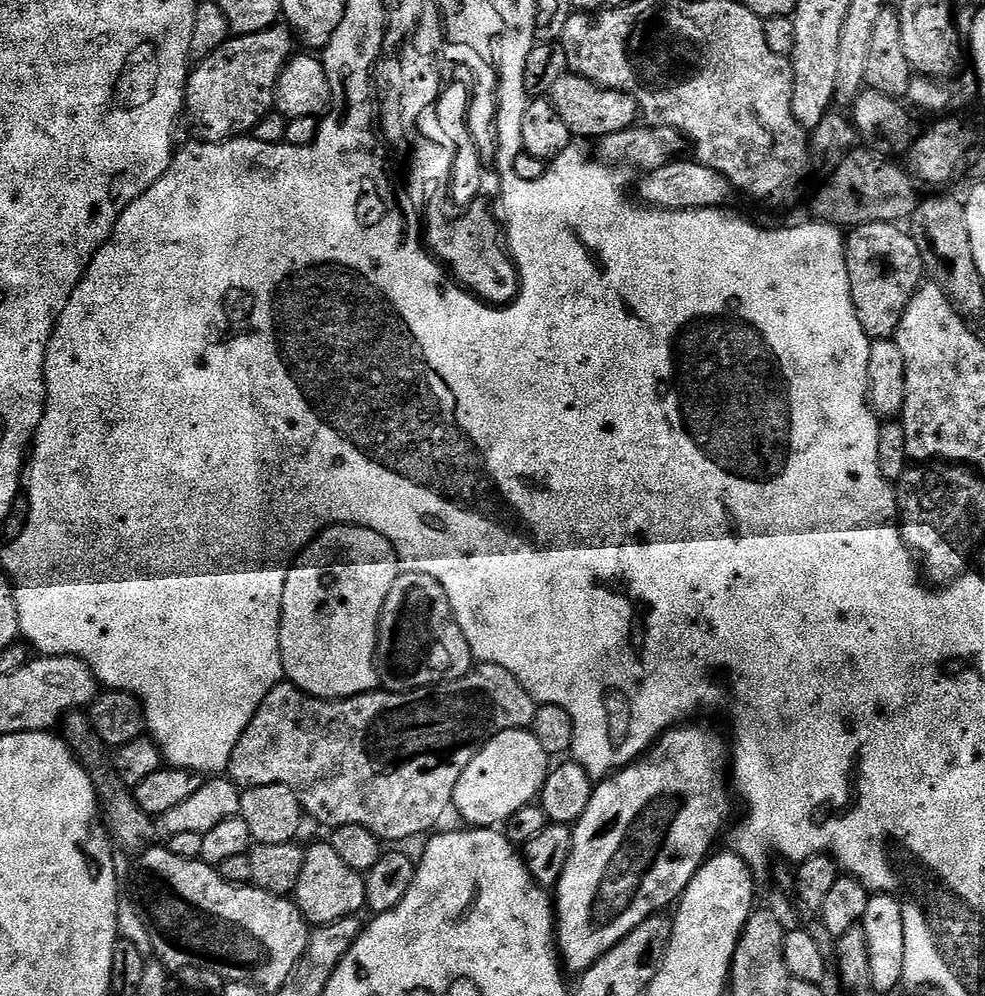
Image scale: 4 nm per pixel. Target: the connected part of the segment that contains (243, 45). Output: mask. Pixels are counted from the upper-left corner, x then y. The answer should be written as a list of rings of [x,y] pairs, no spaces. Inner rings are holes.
[[[273,26],[245,36],[233,35],[218,50],[199,61],[188,73],[188,88],[184,92],[184,107],[190,128],[206,144],[222,144],[233,138],[244,138],[255,133],[258,122],[276,107],[276,87],[282,70],[294,55],[291,28]]]

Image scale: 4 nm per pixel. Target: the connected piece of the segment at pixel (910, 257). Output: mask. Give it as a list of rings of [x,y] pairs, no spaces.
[[[870,222],[847,233],[844,257],[850,282],[850,298],[856,307],[858,322],[868,339],[891,340],[902,322],[906,306],[926,280],[924,259],[911,231],[904,232],[899,223]]]

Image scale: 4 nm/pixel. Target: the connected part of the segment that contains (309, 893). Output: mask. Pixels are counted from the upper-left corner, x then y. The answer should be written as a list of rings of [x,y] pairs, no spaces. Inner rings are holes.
[[[316,842],[304,853],[302,874],[298,874],[298,886],[294,893],[294,903],[300,909],[309,925],[333,924],[347,916],[356,916],[365,911],[364,876],[350,870],[340,855],[332,849],[331,843]]]

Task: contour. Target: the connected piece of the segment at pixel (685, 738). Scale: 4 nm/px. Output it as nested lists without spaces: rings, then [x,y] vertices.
[[[677,726],[663,733],[656,743],[648,749],[646,758],[635,764],[629,764],[627,768],[619,769],[615,774],[601,779],[595,785],[590,798],[590,806],[586,806],[586,814],[582,814],[580,821],[572,828],[570,862],[566,862],[566,870],[562,872],[562,878],[554,889],[558,951],[562,957],[563,967],[569,973],[583,974],[590,966],[594,966],[594,962],[598,962],[598,958],[605,956],[615,944],[622,942],[622,938],[626,938],[626,934],[630,934],[642,922],[646,922],[651,916],[671,909],[679,901],[681,894],[686,890],[686,886],[690,886],[690,878],[694,878],[694,874],[698,874],[704,861],[717,847],[717,845],[715,846],[716,839],[723,834],[724,827],[727,826],[728,819],[732,816],[733,793],[730,791],[730,780],[725,772],[726,744],[723,744],[714,733],[707,732],[704,728],[688,727],[692,726]]]

